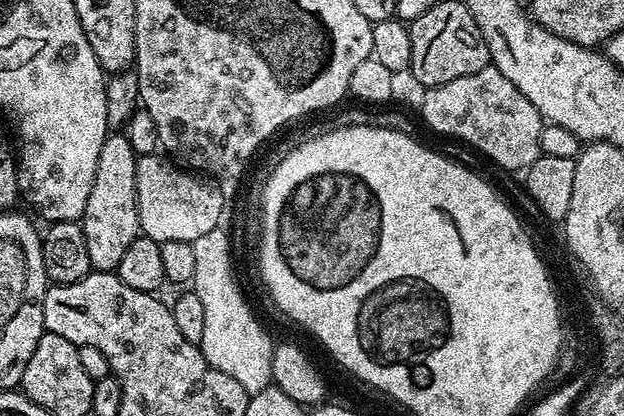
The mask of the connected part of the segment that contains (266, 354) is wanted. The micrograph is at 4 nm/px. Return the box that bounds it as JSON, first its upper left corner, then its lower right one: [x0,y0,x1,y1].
[193,227,275,395]

